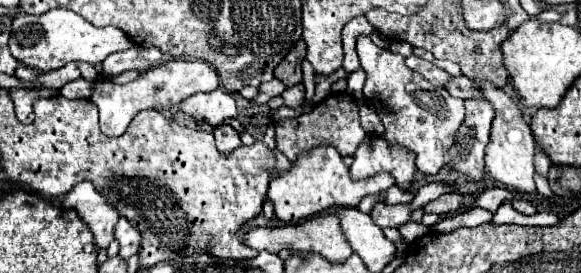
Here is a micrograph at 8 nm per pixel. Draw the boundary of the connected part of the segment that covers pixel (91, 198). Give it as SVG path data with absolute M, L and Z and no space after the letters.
M81 182L71 192L67 192L63 208L77 210L79 218L93 232L95 244L99 248L107 248L115 238L113 228L119 220L119 212L105 202L105 196L101 196L91 182Z

